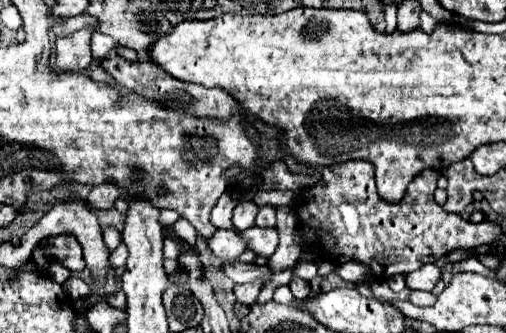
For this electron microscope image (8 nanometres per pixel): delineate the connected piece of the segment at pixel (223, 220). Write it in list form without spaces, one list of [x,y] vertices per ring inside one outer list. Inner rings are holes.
[[[227,190],[227,192],[219,198],[217,206],[215,206],[213,212],[211,212],[211,224],[213,224],[215,228],[225,228],[225,230],[235,230],[235,232],[239,232],[239,230],[233,226],[233,222],[231,222],[235,202],[237,202],[237,198],[235,198],[235,194],[233,194],[231,190]]]

